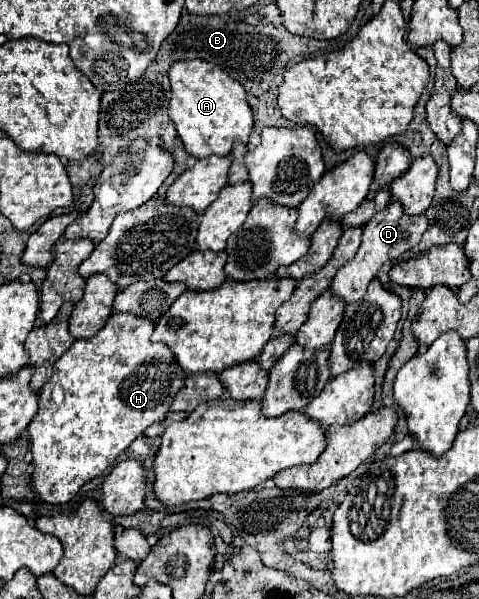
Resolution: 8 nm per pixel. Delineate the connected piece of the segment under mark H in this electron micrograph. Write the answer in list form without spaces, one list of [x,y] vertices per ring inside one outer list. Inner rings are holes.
[[[113,313],[109,317],[109,321],[105,323],[105,327],[93,337],[93,339],[79,339],[75,341],[67,353],[55,361],[53,365],[53,375],[51,379],[45,383],[45,387],[41,389],[39,393],[39,411],[37,415],[33,417],[33,421],[29,423],[27,427],[27,433],[29,433],[29,445],[31,445],[31,453],[33,453],[33,475],[31,475],[31,489],[33,493],[37,493],[45,503],[67,503],[87,481],[99,477],[105,473],[105,469],[139,437],[143,435],[143,431],[153,425],[153,423],[159,423],[165,419],[167,411],[169,411],[169,405],[173,401],[173,397],[179,393],[179,389],[183,387],[183,381],[185,381],[185,375],[183,371],[179,371],[179,367],[175,367],[175,357],[171,355],[171,349],[165,347],[165,343],[151,343],[151,333],[153,333],[153,323],[149,319],[143,319],[143,317],[135,317],[131,313]],[[55,385],[59,385],[59,389],[63,392],[53,392]]]

